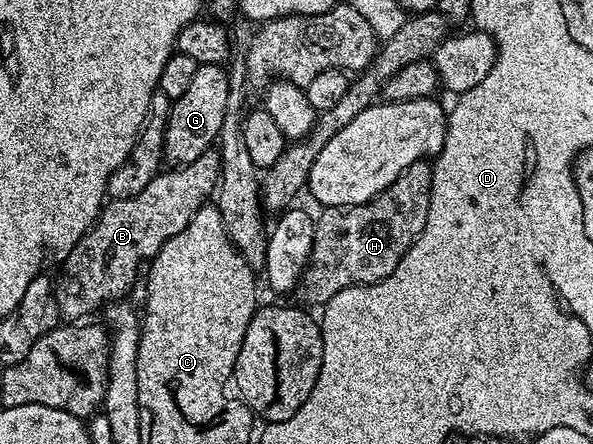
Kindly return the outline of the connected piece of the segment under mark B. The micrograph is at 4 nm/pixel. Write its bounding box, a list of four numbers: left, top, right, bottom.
[53,151,221,318]

